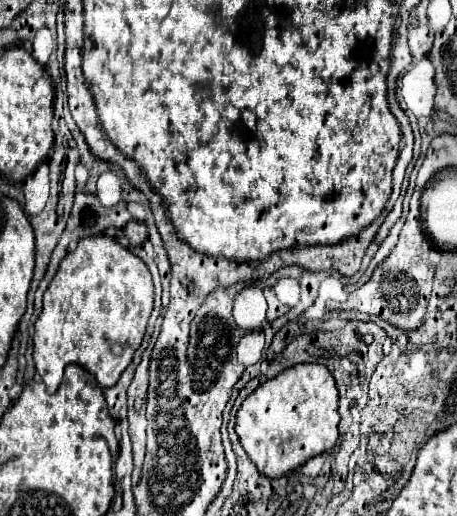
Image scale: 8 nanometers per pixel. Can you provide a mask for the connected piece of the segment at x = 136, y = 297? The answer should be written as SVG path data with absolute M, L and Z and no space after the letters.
M109 236L83 238L77 244L75 252L67 254L67 258L61 262L55 278L51 280L45 292L43 310L35 322L33 360L39 378L47 386L47 392L55 394L63 380L63 370L67 364L77 364L89 370L103 388L115 386L119 374L123 374L123 370L131 364L135 350L141 346L151 312L153 312L153 278L145 262Z

